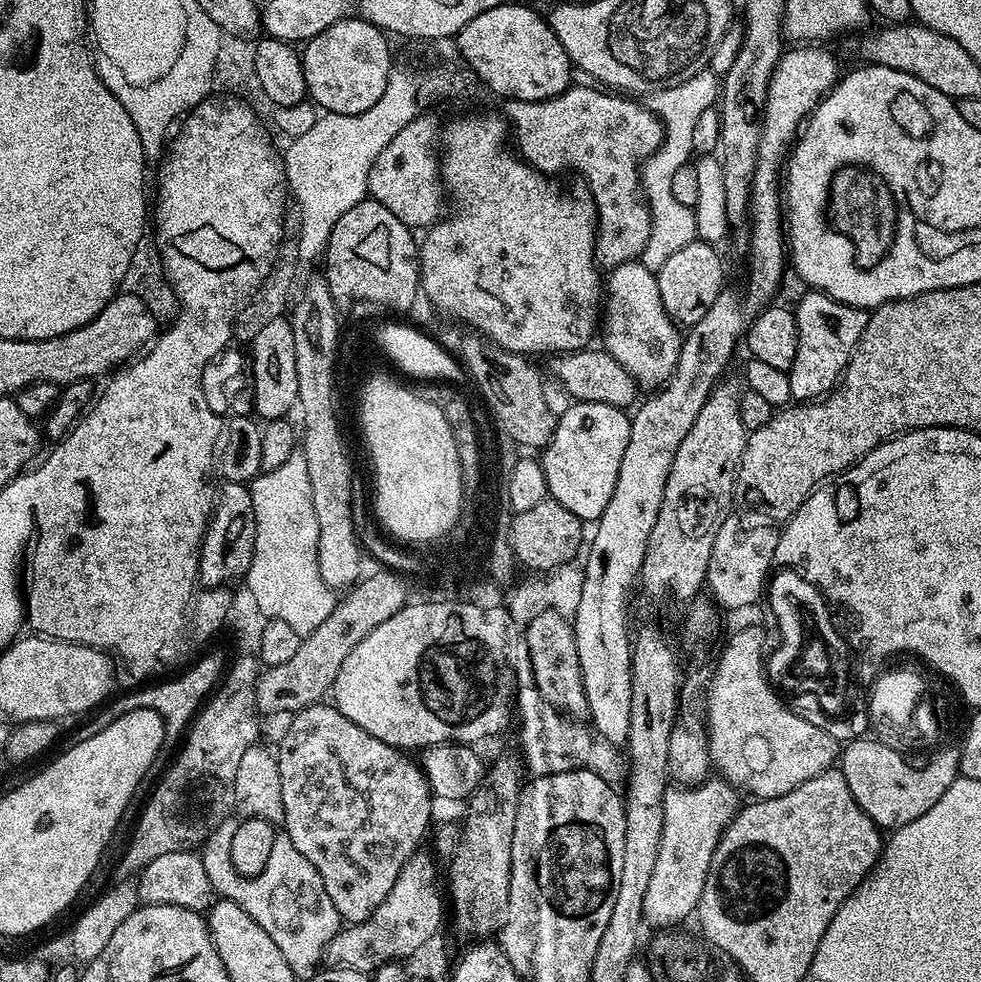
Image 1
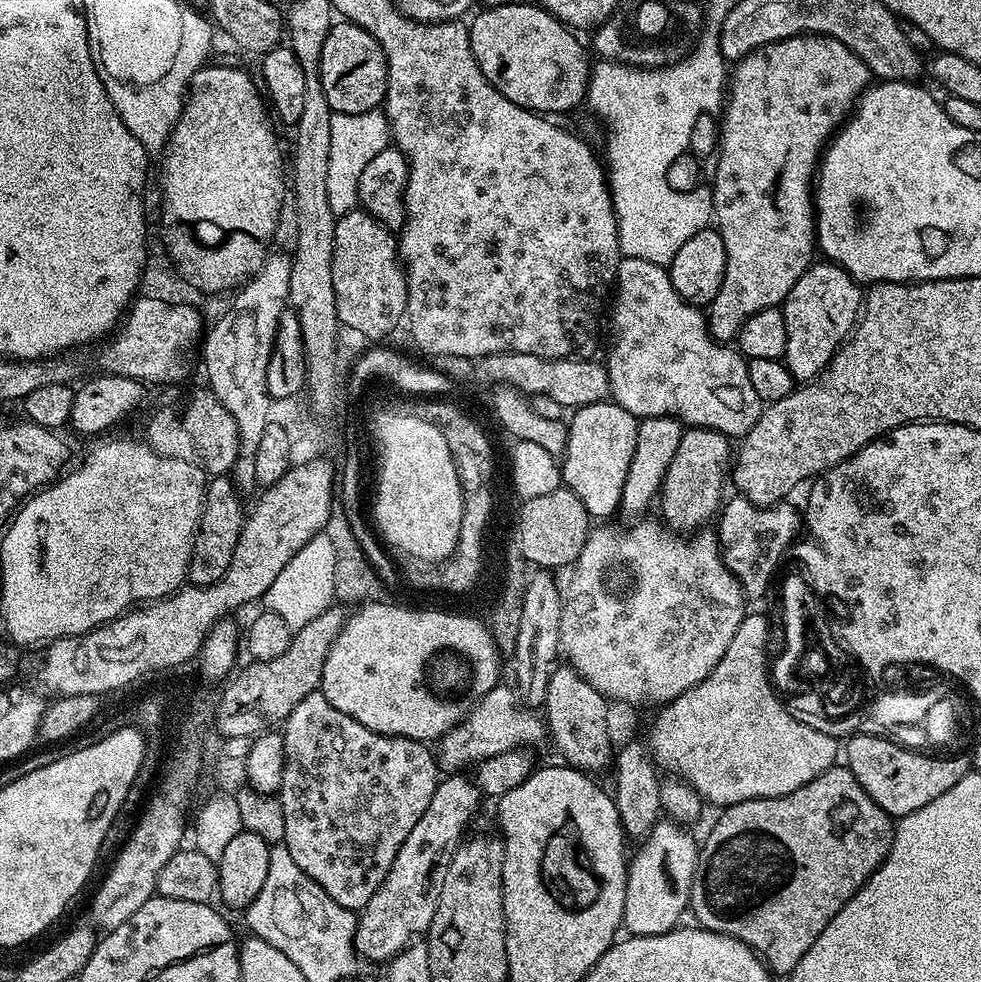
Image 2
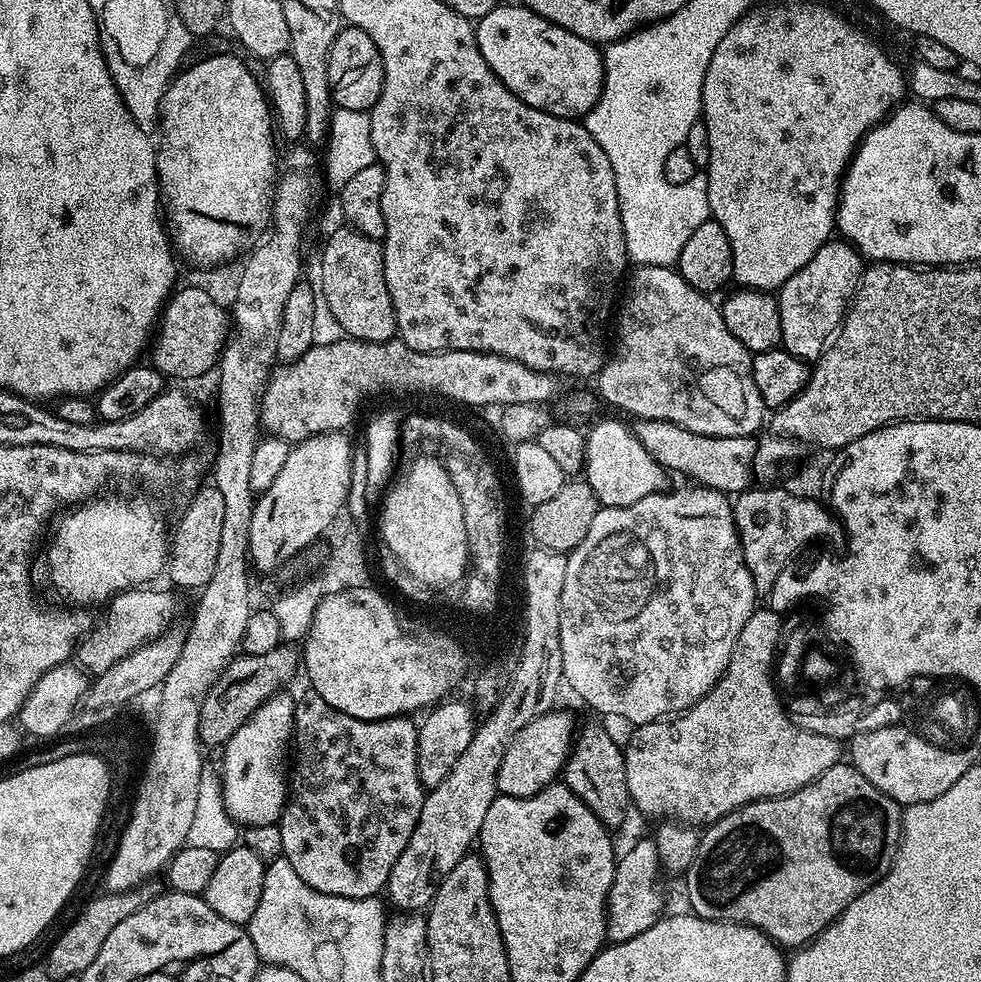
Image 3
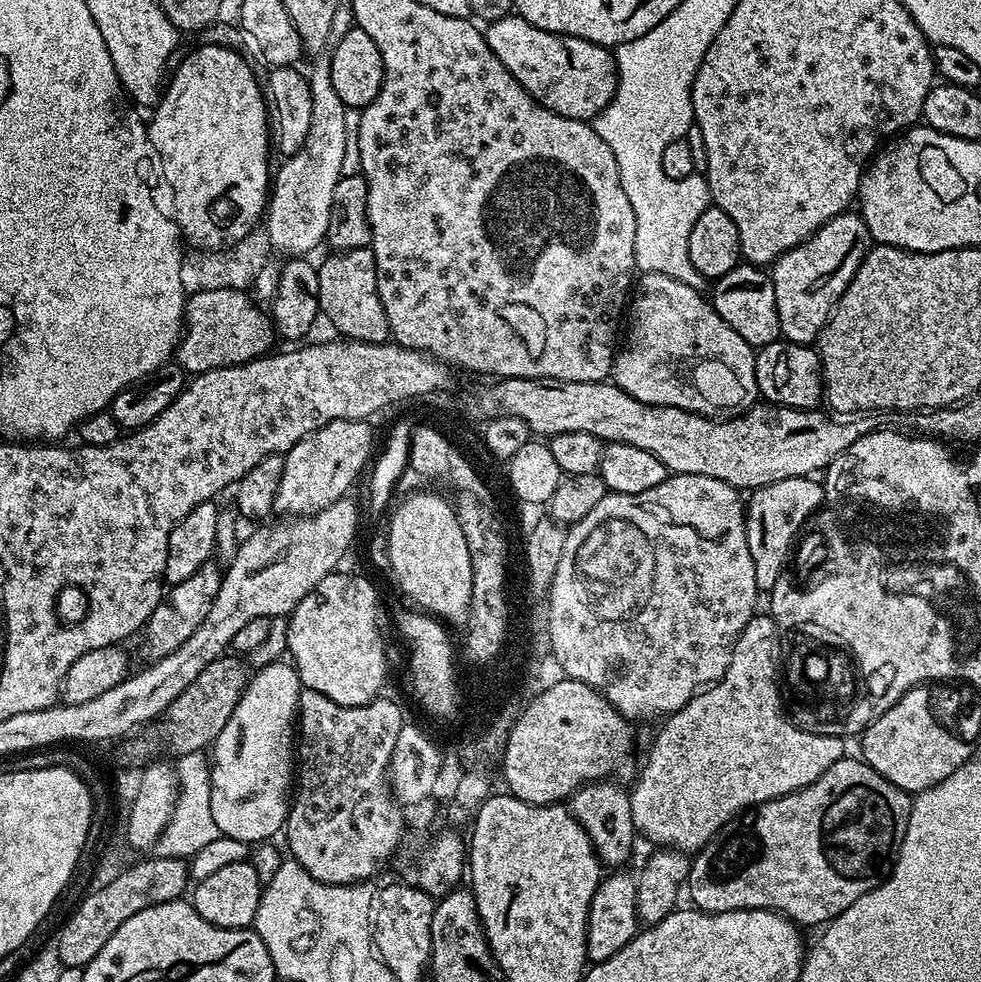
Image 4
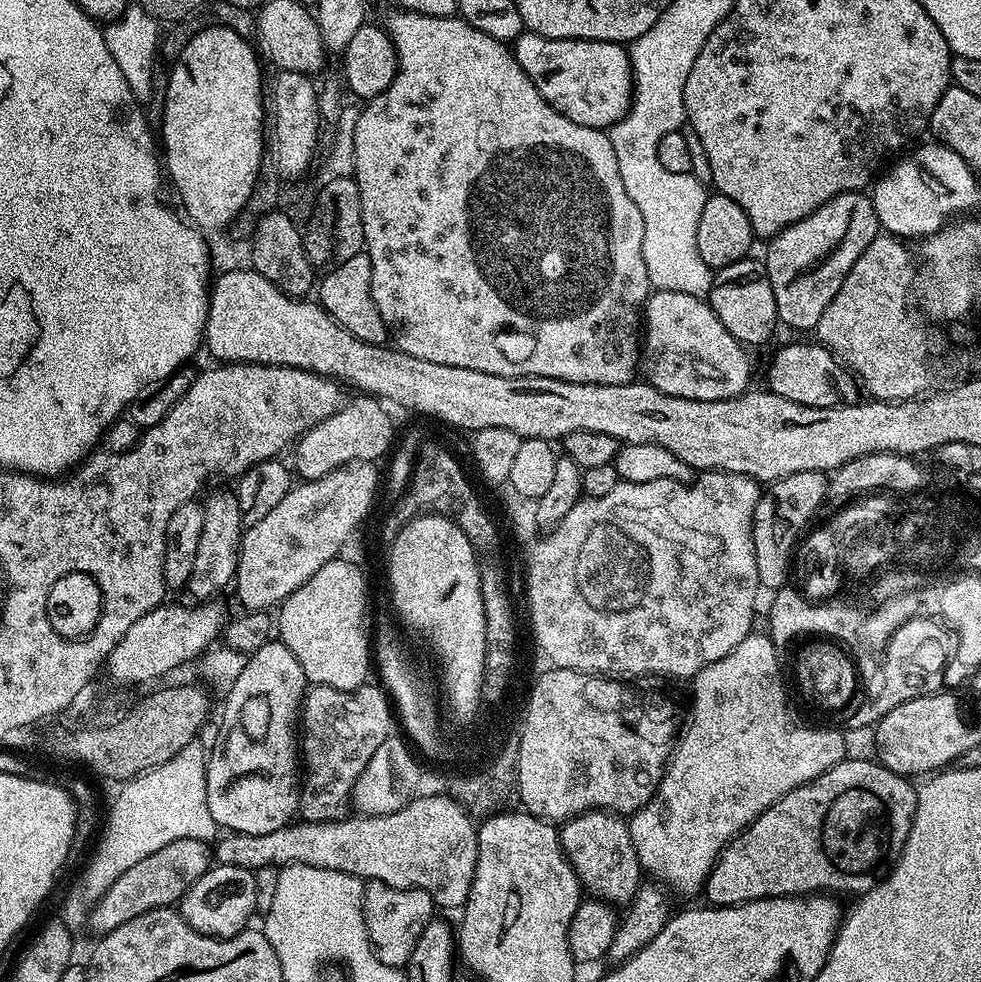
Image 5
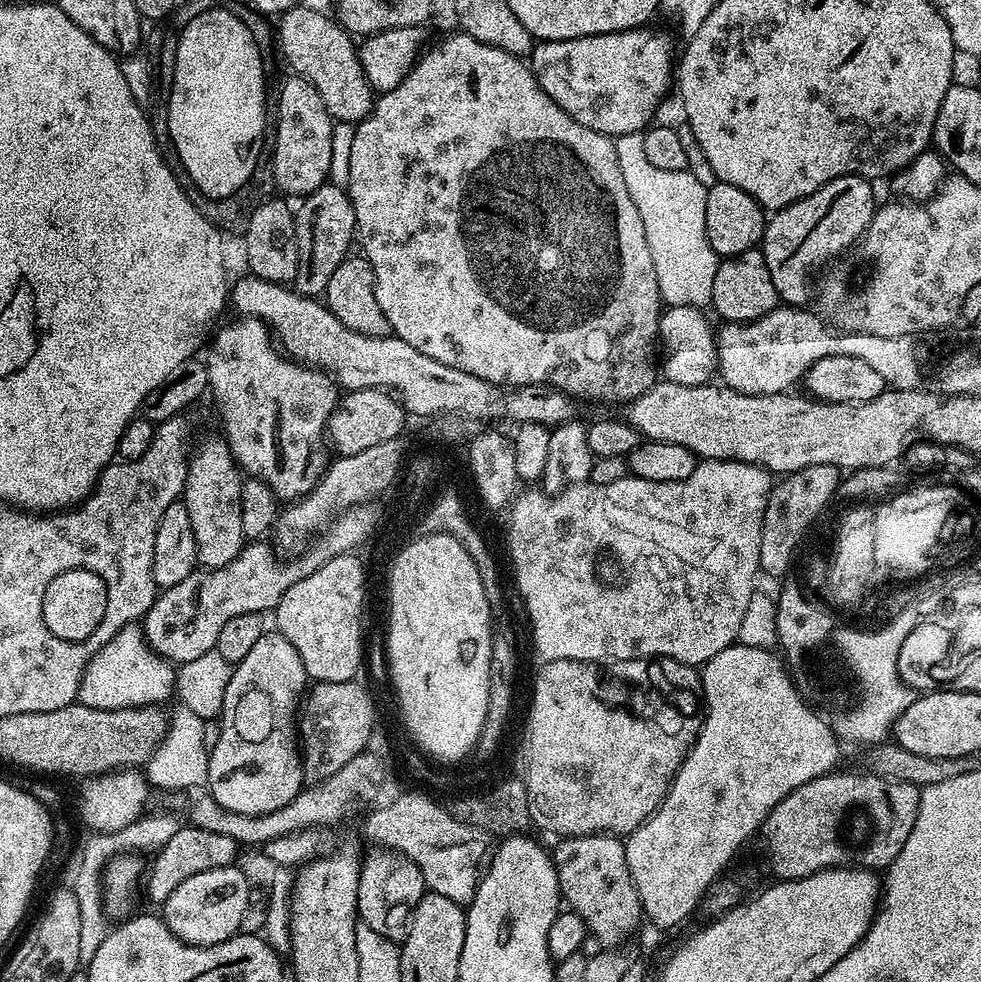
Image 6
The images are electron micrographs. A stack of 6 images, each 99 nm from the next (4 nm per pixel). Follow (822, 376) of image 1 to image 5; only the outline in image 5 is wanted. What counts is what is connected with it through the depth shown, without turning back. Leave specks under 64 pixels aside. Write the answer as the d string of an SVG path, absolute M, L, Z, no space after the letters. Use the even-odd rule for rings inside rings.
M859 191L830 198L806 218L771 237L767 241L768 253L763 253L762 259L768 268L770 286L774 286L779 323L788 328L815 329L822 310L830 306L834 294L838 294L842 282L846 282L850 266L858 262L862 250L881 232L871 195Z

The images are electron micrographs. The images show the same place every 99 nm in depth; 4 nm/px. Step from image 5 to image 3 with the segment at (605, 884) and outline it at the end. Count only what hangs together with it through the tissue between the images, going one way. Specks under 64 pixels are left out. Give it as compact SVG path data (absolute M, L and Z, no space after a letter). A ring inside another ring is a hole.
M600 724L579 725L578 735L574 740L574 747L568 754L562 773L563 783L567 784L578 798L582 798L596 817L600 819L609 830L624 820L624 815L630 809L628 787L626 786L626 762L624 761L623 747Z

